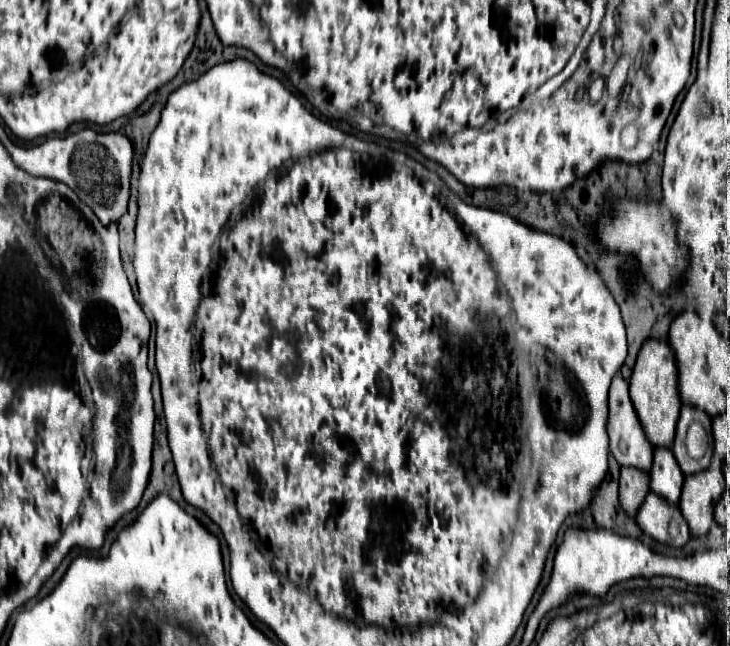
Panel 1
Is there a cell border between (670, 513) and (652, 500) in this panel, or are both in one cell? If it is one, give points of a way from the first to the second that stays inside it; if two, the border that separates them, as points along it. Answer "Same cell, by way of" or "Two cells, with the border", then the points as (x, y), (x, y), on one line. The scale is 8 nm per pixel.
Same cell, by way of (661, 507)

